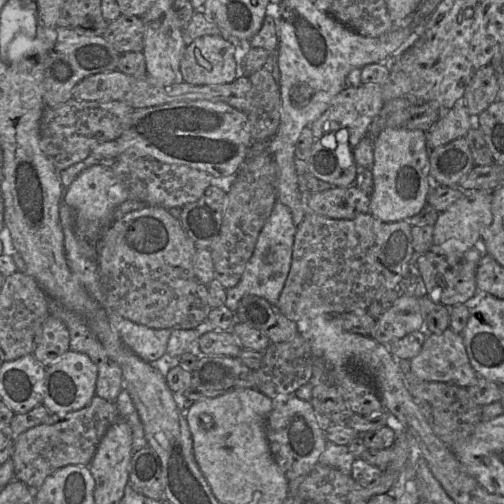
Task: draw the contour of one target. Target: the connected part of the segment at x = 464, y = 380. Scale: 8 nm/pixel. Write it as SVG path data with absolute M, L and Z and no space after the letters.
M450 328L441 334L427 333L420 353L410 362L411 373L423 381L444 382L467 388L479 377L471 366L462 335Z

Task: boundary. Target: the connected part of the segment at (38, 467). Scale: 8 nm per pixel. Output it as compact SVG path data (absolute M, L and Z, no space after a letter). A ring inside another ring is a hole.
M94 396L90 404L67 414L51 414L45 422L22 433L13 443L15 479L36 491L55 471L67 465L89 466L107 430L119 418L115 402Z

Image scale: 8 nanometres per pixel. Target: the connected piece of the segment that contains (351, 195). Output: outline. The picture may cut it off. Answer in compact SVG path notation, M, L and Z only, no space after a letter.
M356 185L332 187L311 194L307 210L333 219L353 219L370 212L370 196Z

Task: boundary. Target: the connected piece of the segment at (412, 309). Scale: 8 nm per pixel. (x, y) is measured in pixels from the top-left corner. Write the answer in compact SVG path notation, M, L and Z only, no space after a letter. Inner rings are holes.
M402 294L394 305L376 320L370 337L388 345L415 330L423 329L424 319L419 298L415 295Z

